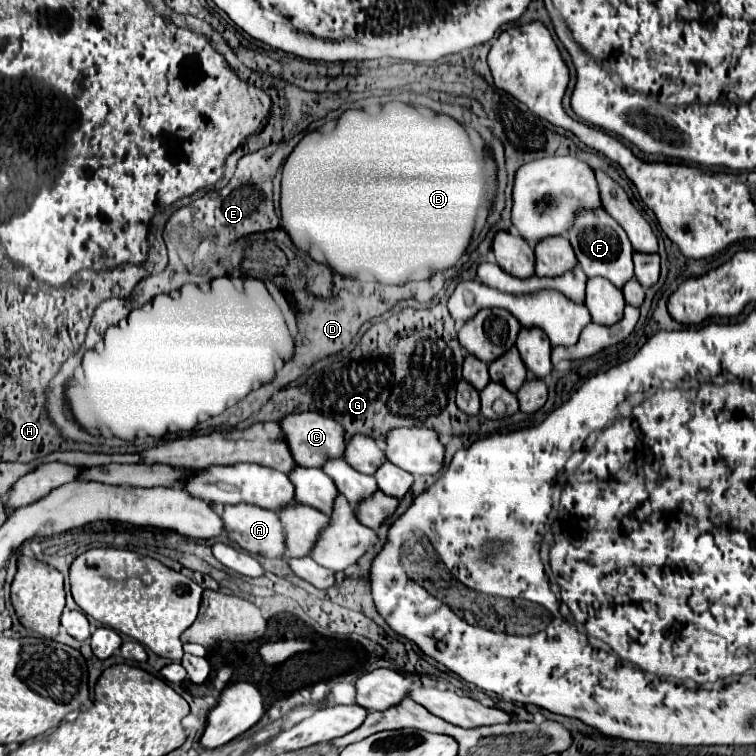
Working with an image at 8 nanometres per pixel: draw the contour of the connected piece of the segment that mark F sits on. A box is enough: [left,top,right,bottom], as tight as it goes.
[568,210,634,288]

